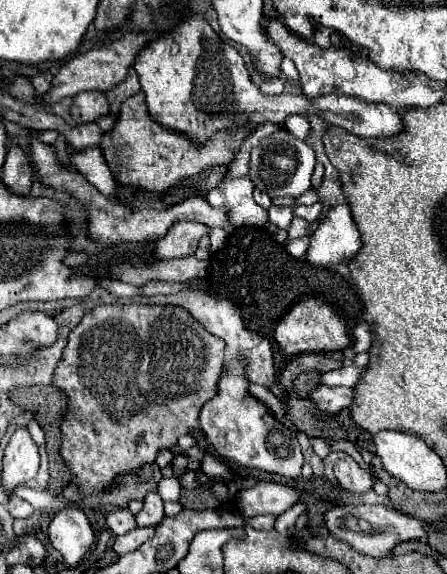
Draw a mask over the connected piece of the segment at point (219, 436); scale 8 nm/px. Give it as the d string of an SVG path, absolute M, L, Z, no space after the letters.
M240 361L224 369L224 375L218 383L218 395L204 403L200 411L200 427L216 453L238 463L240 467L298 479L304 459L296 441L296 433L288 431L280 421L270 417L266 407L248 391L248 377L244 375L242 367L244 363Z

